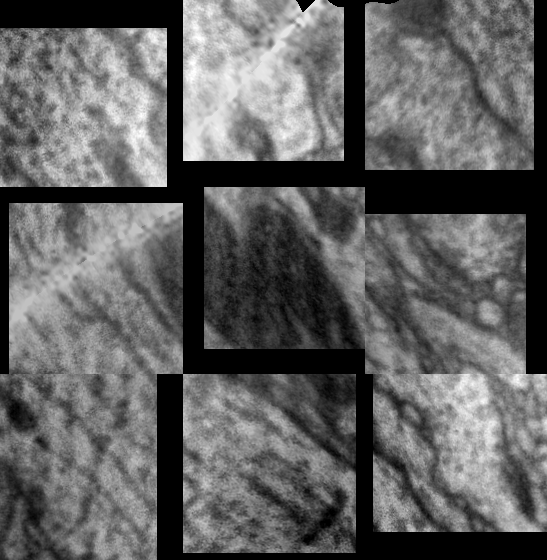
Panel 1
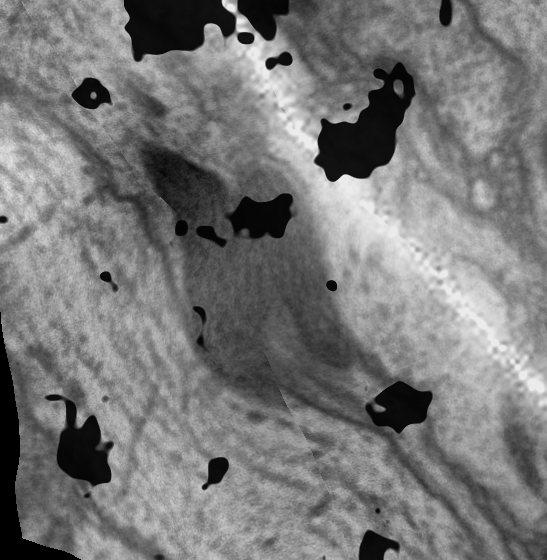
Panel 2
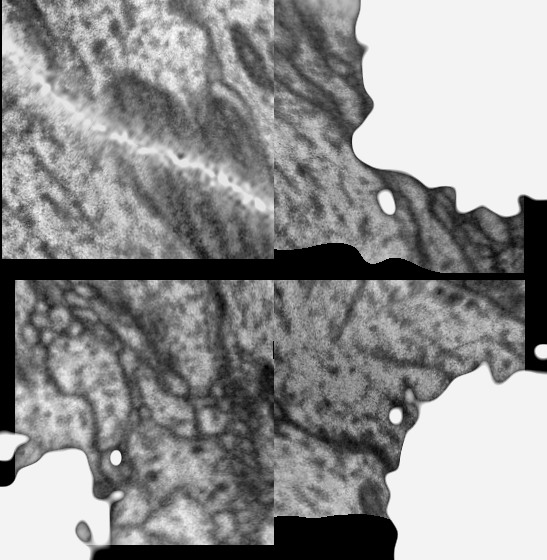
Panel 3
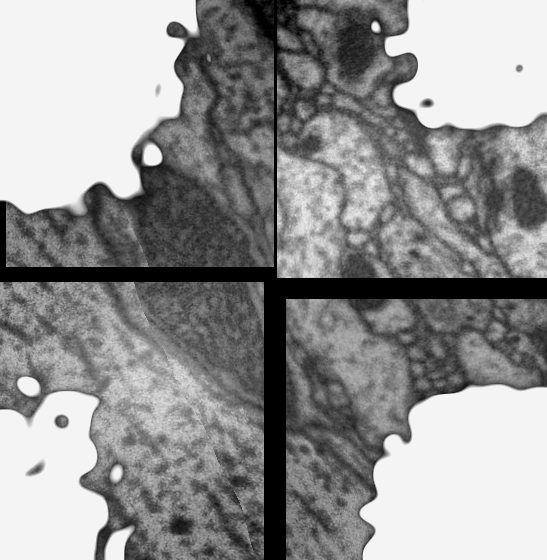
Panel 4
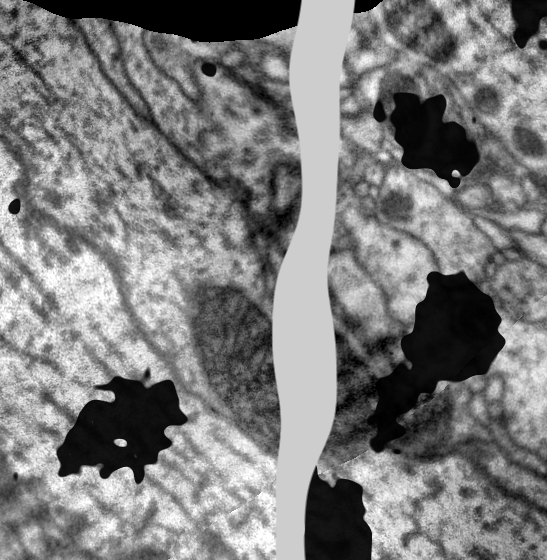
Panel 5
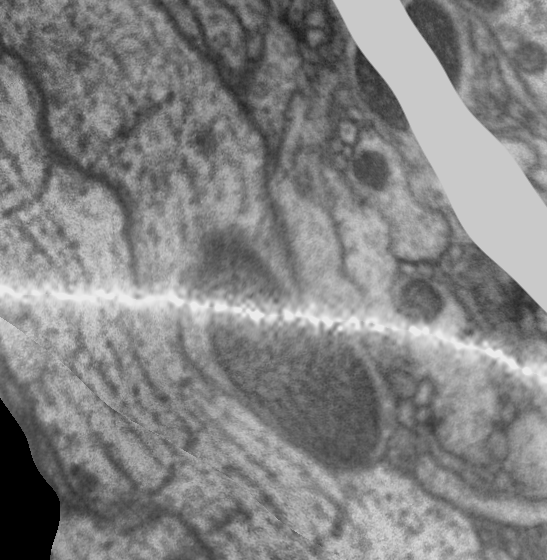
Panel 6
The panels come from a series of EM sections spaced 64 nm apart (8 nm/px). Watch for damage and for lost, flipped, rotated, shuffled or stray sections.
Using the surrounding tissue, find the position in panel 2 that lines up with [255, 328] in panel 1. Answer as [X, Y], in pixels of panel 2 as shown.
[236, 347]

